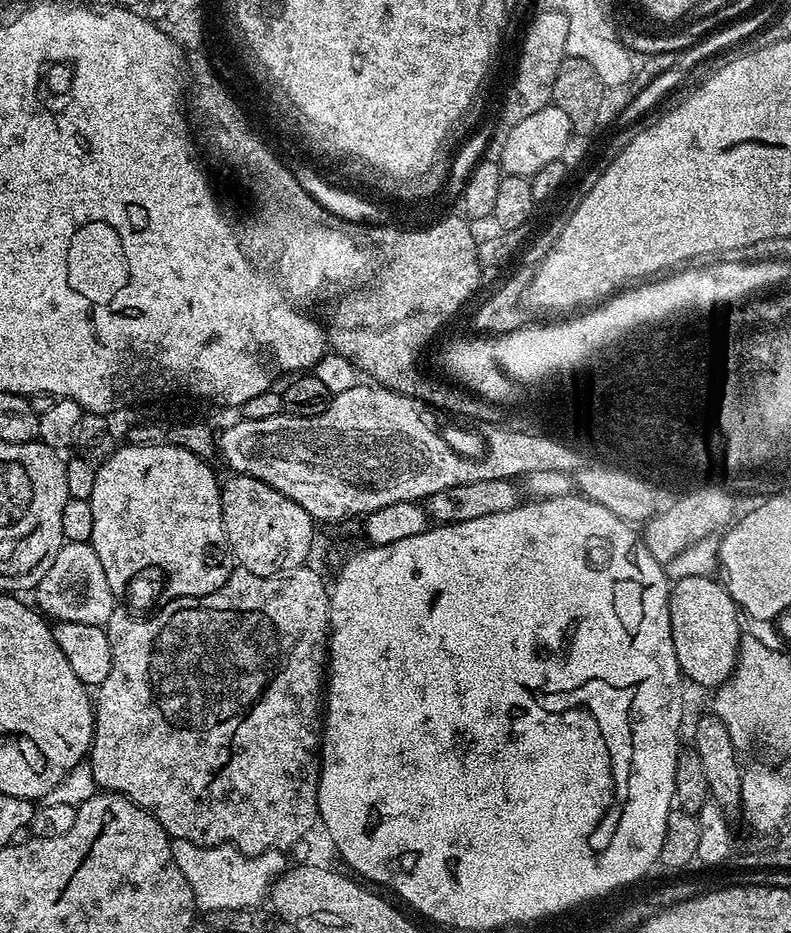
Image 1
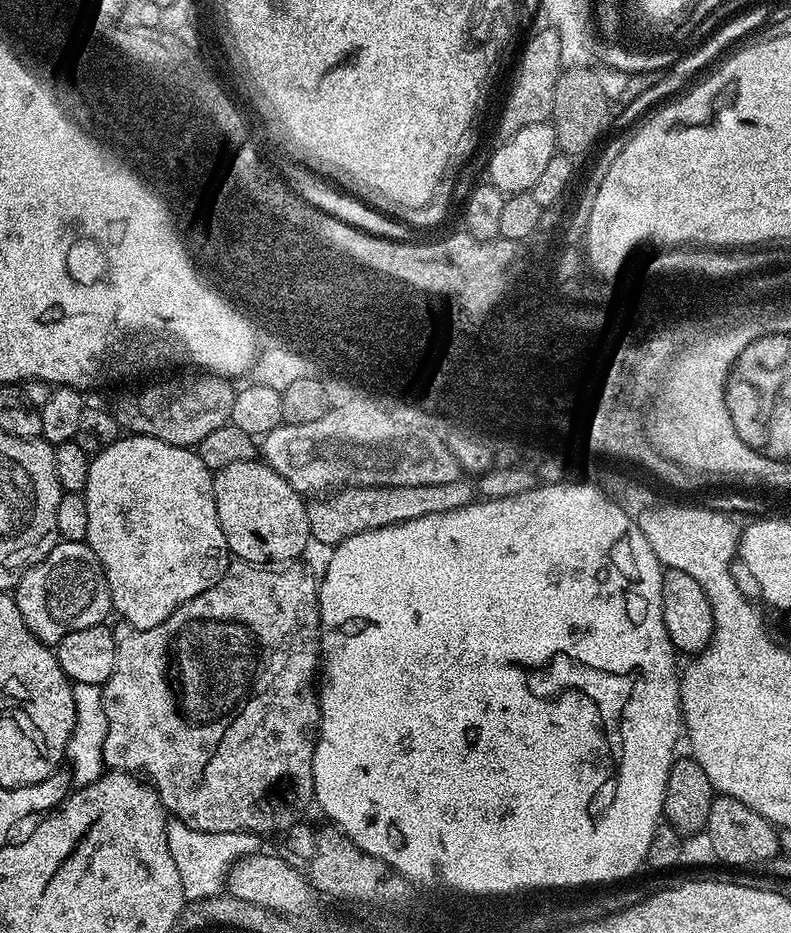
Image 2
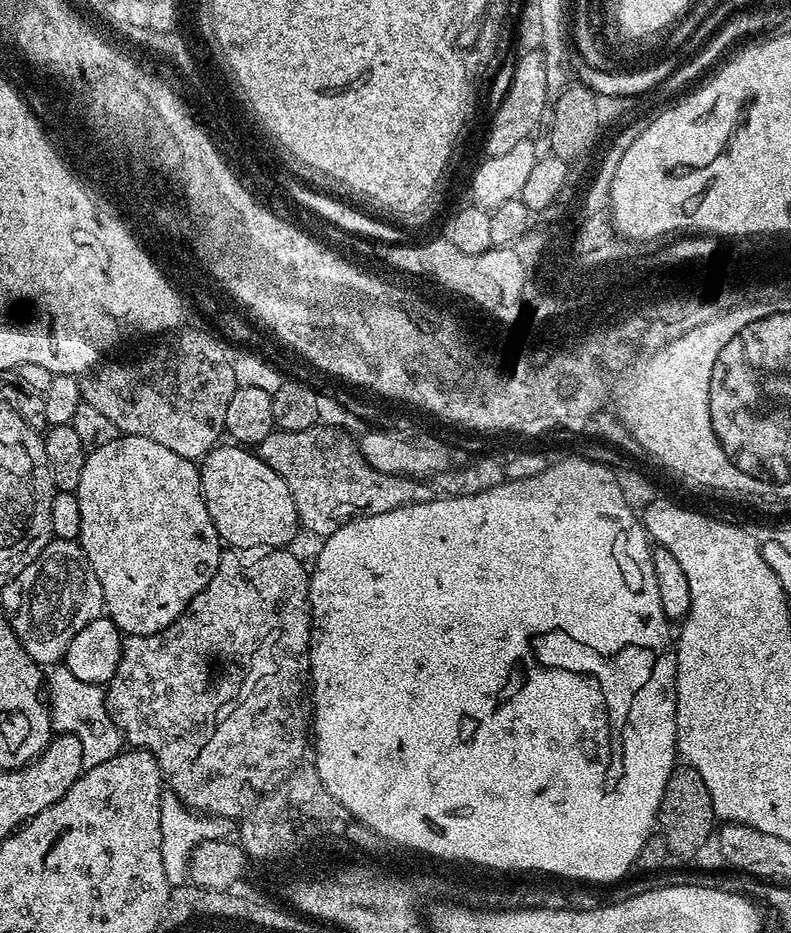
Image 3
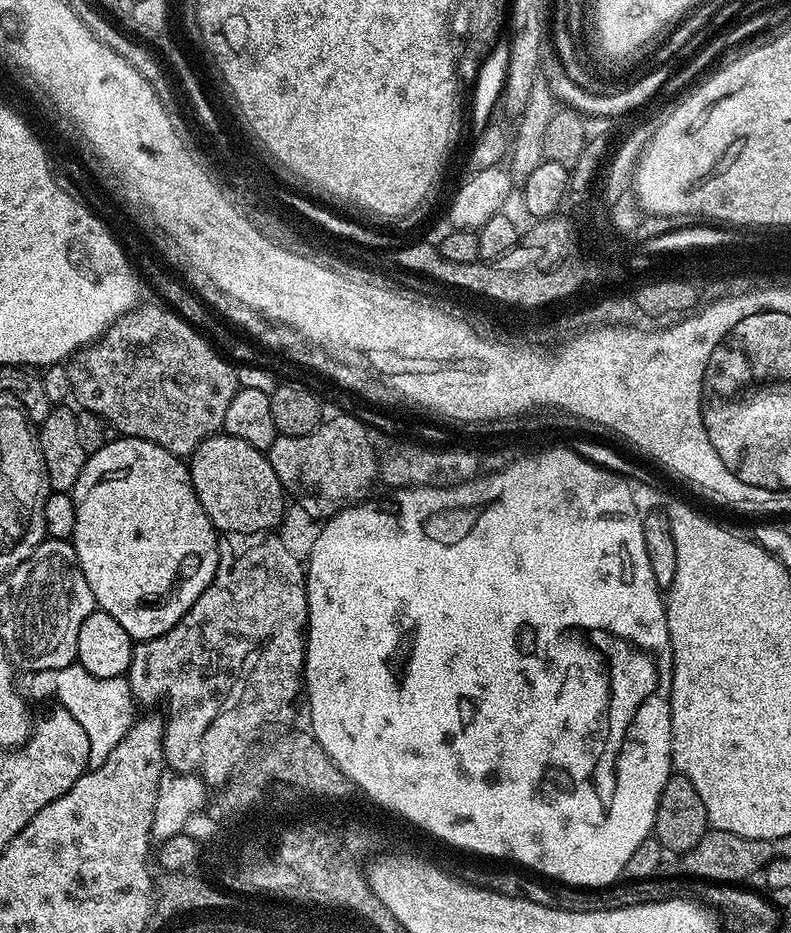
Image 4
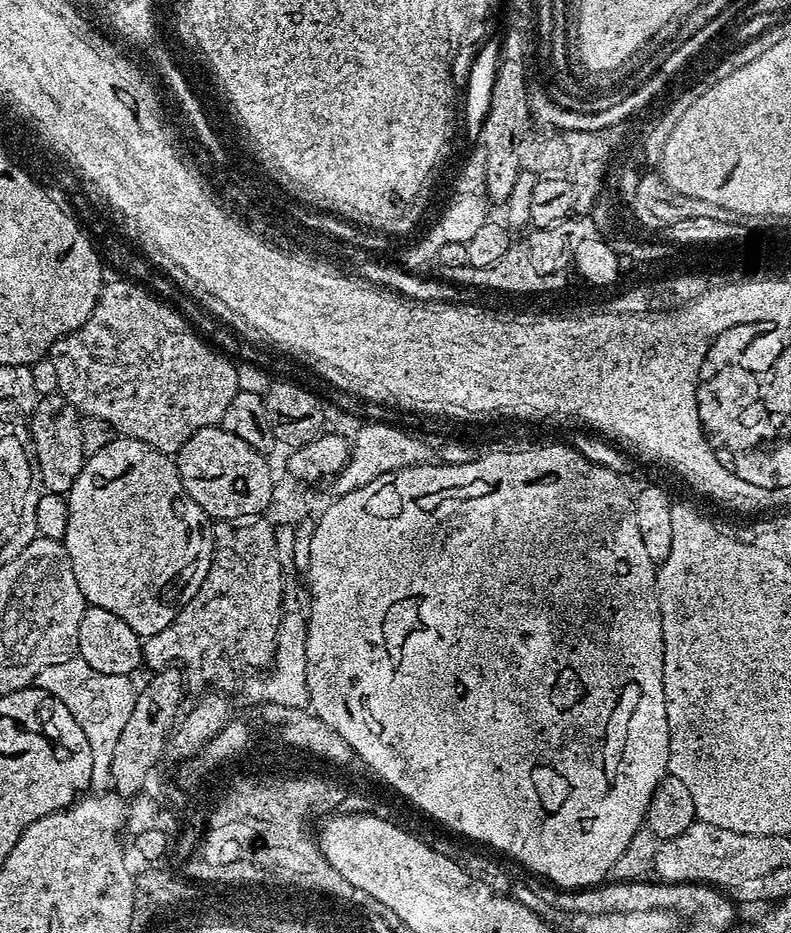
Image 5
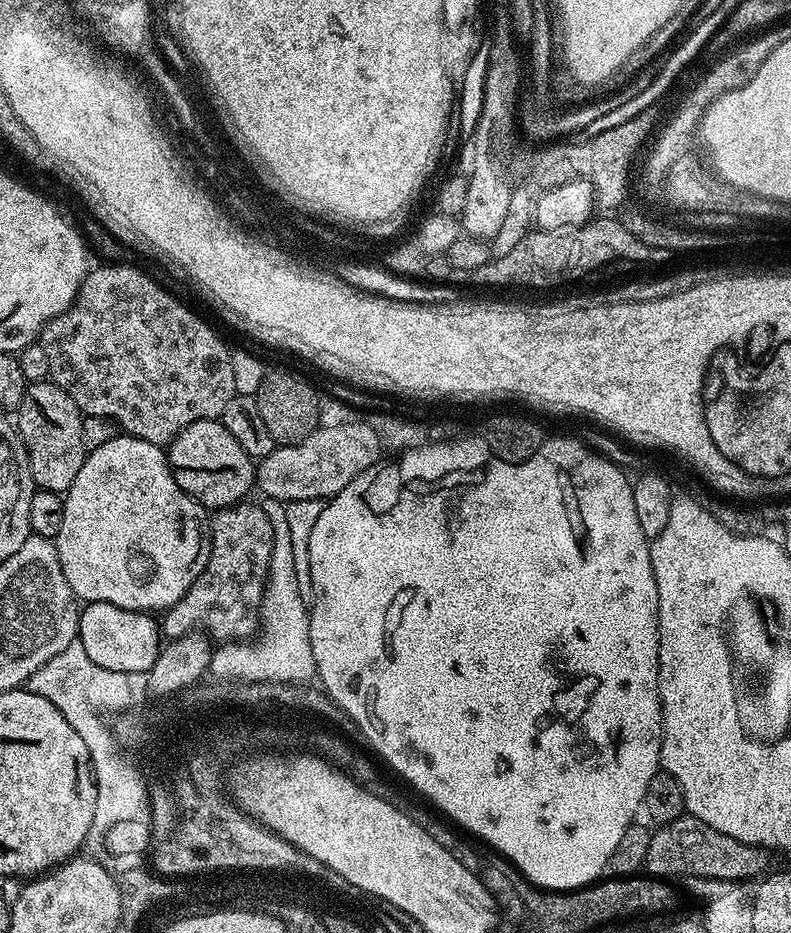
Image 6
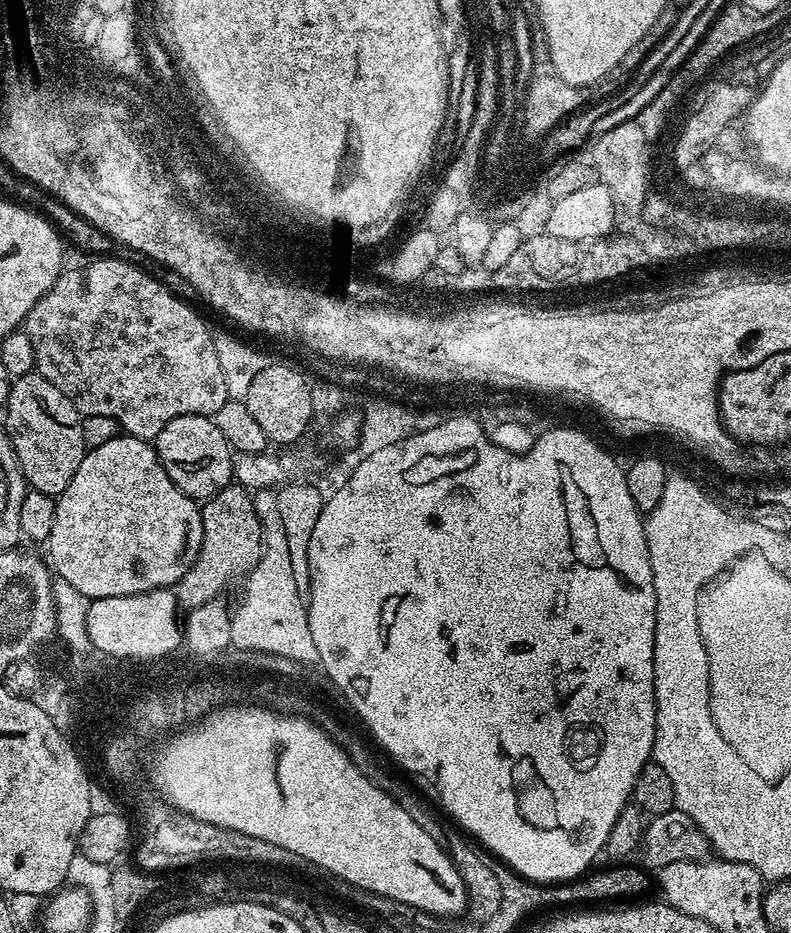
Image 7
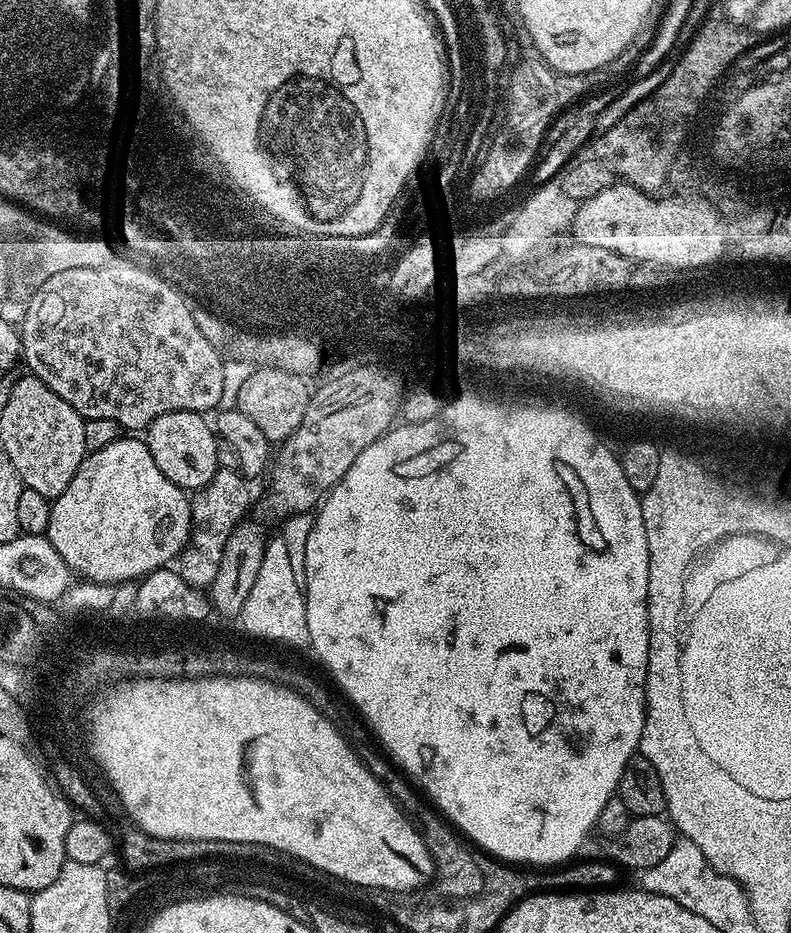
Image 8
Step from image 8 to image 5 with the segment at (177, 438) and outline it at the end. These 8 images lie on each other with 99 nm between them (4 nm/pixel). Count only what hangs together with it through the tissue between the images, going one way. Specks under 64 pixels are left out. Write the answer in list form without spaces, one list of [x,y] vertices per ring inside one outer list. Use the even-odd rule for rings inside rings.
[[[222,426],[203,428],[198,430],[198,434],[190,434],[190,438],[186,438],[186,446],[174,453],[174,459],[178,474],[182,478],[182,486],[186,486],[186,494],[190,494],[190,498],[194,498],[198,506],[202,506],[209,521],[259,516],[269,511],[274,471],[272,472],[271,466],[264,461],[267,460],[265,453],[246,446],[242,438],[230,434]]]

